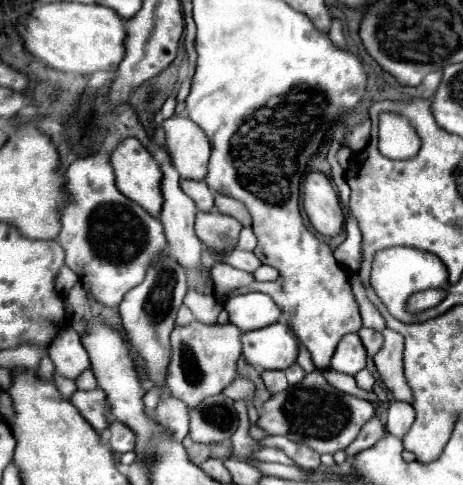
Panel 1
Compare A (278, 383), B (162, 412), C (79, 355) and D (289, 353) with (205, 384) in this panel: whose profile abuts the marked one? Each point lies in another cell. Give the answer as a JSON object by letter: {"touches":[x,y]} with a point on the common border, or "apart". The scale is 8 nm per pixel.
{"A":"apart","B":{"touches":[179,399]},"C":"apart","D":{"touches":[241,343]}}

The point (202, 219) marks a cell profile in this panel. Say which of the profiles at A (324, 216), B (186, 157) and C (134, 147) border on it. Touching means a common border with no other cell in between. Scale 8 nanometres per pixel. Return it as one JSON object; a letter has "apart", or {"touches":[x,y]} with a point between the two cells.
{"A":"apart","B":"apart","C":"apart"}

